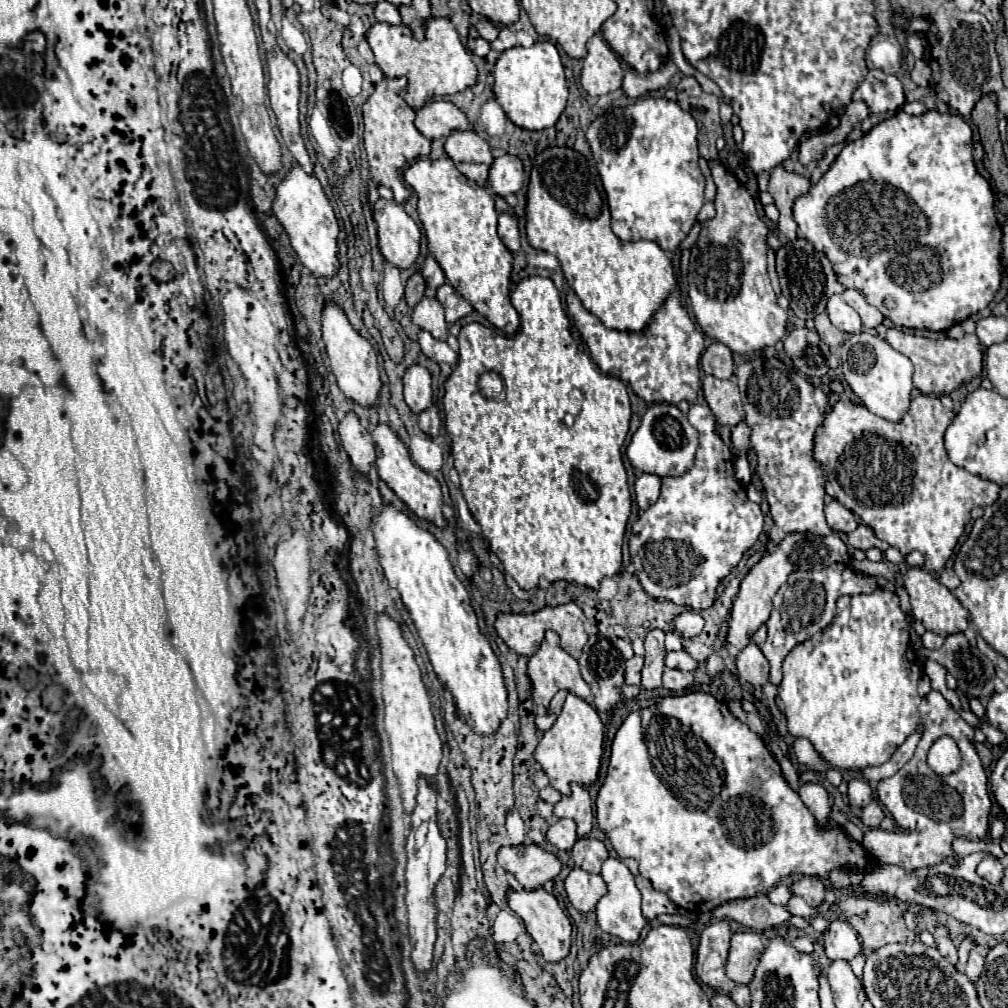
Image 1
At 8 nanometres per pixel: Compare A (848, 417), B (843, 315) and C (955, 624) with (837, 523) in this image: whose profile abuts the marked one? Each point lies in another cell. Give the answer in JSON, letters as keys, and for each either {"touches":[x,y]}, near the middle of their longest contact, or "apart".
{"A":{"touches":[846,508]},"B":"apart","C":"apart"}

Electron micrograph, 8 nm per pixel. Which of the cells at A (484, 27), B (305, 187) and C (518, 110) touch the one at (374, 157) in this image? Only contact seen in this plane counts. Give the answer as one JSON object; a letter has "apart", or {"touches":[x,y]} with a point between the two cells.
{"A":"apart","B":"apart","C":"apart"}

